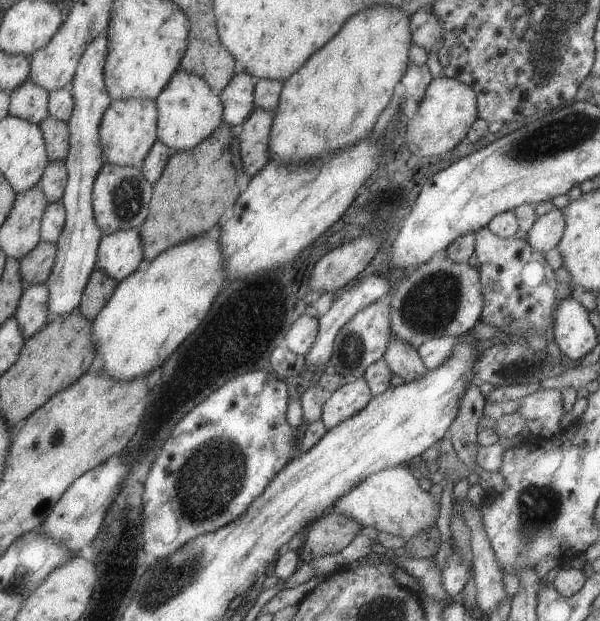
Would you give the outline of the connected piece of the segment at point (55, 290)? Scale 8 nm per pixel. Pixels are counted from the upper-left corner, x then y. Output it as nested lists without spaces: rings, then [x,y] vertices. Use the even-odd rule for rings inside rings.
[[[105,35],[98,36],[86,46],[73,80],[70,85],[74,98],[74,109],[68,120],[70,126],[70,147],[66,156],[68,181],[60,200],[66,208],[66,221],[56,242],[56,259],[48,280],[48,307],[52,317],[64,317],[79,309],[84,288],[89,282],[93,270],[97,268],[98,248],[103,238],[102,230],[94,217],[92,205],[92,188],[105,164],[103,149],[100,143],[100,124],[102,116],[111,104],[111,95],[104,83],[104,66],[108,53],[108,40]]]

